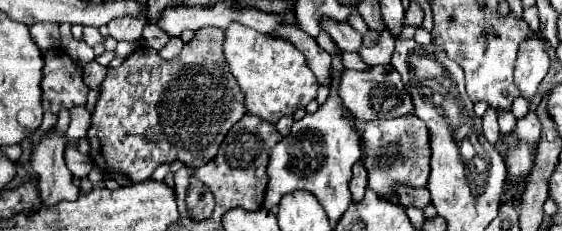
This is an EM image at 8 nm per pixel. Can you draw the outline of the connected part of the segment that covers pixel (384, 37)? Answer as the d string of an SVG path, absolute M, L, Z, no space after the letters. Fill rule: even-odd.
M385 29L379 33L379 41L373 47L361 47L361 51L357 51L361 55L361 59L369 65L387 65L391 55L393 55L393 35Z

